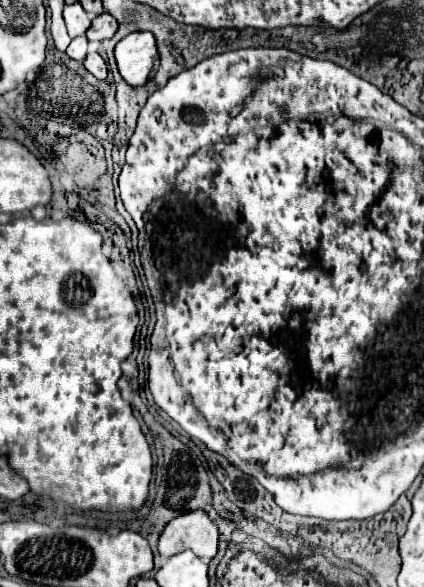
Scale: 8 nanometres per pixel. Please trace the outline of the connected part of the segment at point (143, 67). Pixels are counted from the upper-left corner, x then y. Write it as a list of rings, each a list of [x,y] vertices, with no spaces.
[[[136,31],[120,39],[114,57],[122,79],[132,87],[146,85],[160,67],[156,39],[148,31]]]

